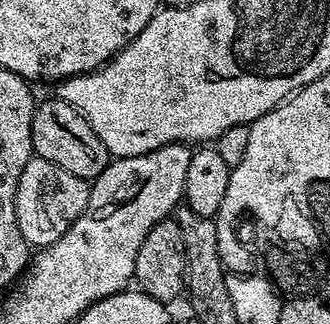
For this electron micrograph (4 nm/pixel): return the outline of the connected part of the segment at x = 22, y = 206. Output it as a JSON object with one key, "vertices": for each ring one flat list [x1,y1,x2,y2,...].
{"vertices":[[32,157,24,164,24,172,20,172,20,184,16,188,16,224,20,224,20,232,31,248,50,246,68,228,72,228,75,220,86,211,91,183,80,176,72,176,72,172,64,172,64,168,56,168,52,160]]}

